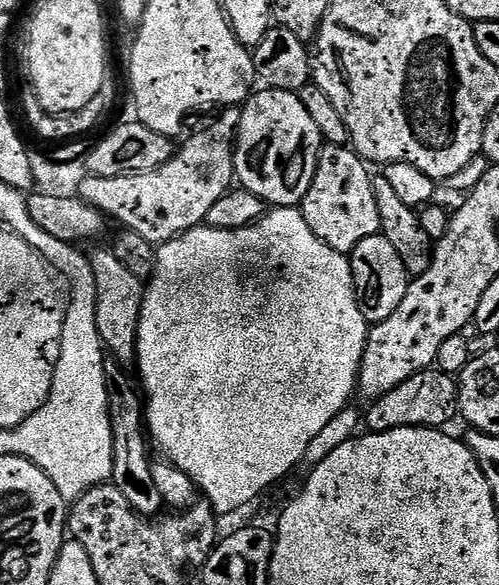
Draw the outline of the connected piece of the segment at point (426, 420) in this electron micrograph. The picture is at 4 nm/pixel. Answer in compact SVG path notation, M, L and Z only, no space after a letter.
M426 370L399 382L395 390L383 394L368 405L369 413L363 416L369 432L390 432L396 428L444 429L459 416L457 406L457 380L440 370Z

